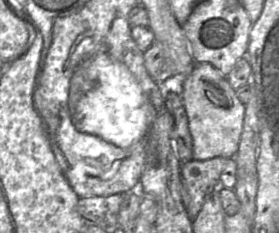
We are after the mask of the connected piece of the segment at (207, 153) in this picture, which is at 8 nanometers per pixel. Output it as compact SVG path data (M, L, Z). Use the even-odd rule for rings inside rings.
M196 63L192 72L183 80L181 99L188 118L192 137L192 159L208 160L214 157L234 158L243 129L245 105L236 96L225 75L210 63Z

